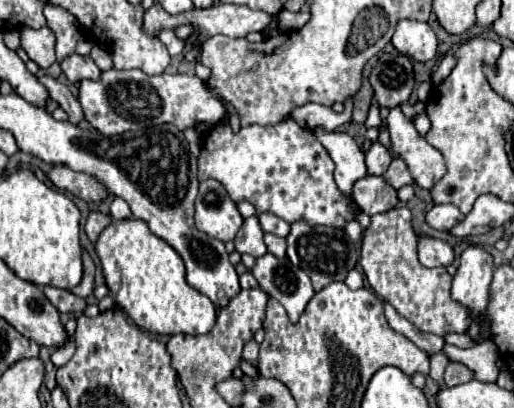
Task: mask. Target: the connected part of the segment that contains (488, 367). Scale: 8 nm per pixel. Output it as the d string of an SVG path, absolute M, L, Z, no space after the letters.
M484 339L472 349L460 349L454 345L446 345L444 353L450 361L460 361L466 367L472 367L478 381L496 383L496 379L498 379L498 367L496 367L498 351L496 351L496 345L492 343L492 339Z

